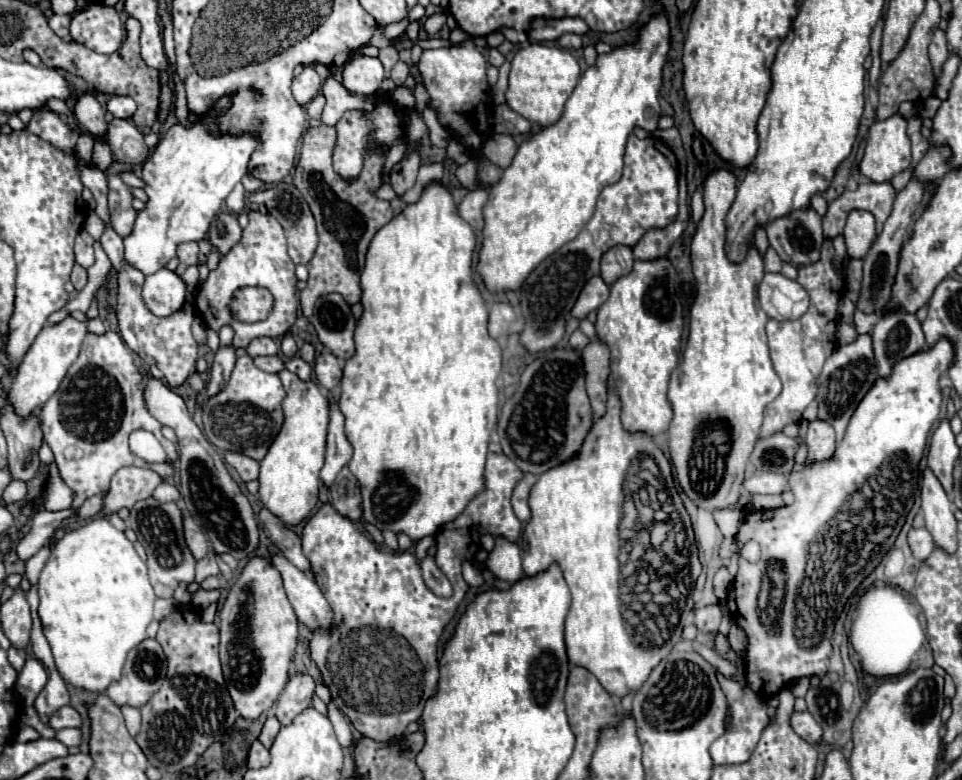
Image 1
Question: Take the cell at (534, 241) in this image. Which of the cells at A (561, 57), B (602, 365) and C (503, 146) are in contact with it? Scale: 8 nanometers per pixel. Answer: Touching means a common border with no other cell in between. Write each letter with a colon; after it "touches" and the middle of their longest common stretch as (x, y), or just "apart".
A: touches (565, 103)
B: apart
C: touches (512, 158)

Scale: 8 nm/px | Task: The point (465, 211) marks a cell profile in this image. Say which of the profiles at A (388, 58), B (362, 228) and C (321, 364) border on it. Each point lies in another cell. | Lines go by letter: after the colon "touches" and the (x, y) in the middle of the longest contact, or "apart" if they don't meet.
A: apart
B: apart
C: apart

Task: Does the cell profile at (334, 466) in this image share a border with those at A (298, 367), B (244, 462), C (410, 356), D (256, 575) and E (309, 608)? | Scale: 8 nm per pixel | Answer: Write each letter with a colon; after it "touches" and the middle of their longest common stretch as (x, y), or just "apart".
A: apart
B: apart
C: touches (344, 430)
D: apart
E: apart

